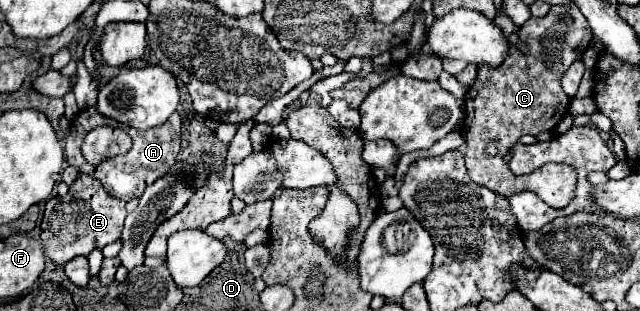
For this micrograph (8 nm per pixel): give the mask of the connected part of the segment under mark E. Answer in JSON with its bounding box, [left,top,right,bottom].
[41,173,127,265]

